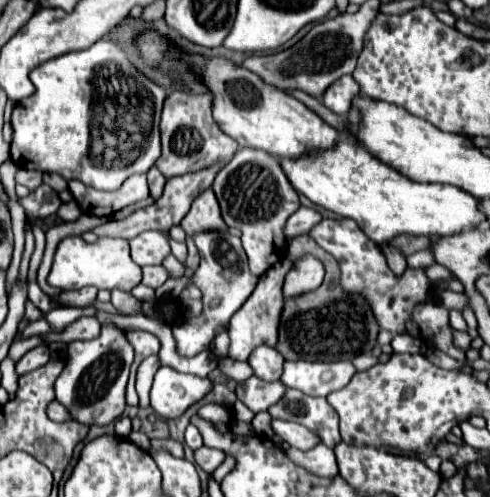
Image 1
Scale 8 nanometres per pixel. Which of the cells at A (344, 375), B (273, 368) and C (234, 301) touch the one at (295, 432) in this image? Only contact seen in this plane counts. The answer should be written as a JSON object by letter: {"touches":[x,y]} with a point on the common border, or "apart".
{"A":"apart","B":"apart","C":"apart"}

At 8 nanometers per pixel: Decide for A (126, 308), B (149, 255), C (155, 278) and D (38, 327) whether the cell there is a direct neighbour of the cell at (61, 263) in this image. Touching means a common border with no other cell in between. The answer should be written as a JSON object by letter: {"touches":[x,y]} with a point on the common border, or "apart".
{"A":{"touches":[121,290]},"B":{"touches":[131,256]},"C":{"touches":[142,275]},"D":"apart"}

